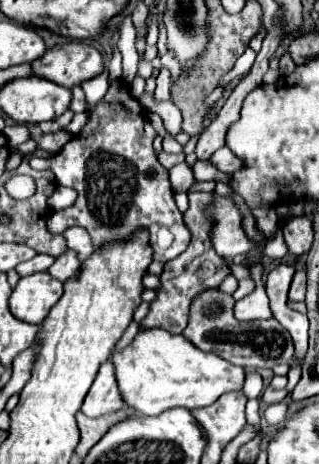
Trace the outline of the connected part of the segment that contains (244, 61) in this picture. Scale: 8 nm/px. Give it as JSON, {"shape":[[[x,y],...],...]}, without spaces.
{"shape":[[[247,47],[247,50],[237,59],[235,66],[227,73],[221,77],[218,86],[229,83],[235,77],[248,72],[255,61],[257,54],[252,50],[252,48]]]}

